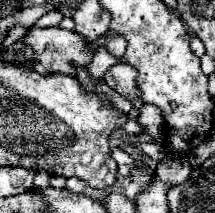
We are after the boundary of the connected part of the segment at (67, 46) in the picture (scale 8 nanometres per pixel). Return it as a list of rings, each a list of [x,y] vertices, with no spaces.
[[[30,26],[26,36],[20,40],[26,46],[34,48],[32,68],[40,74],[62,72],[74,76],[76,70],[72,64],[86,68],[92,60],[92,54],[84,50],[86,40],[80,38],[76,32],[68,32],[62,28]]]

